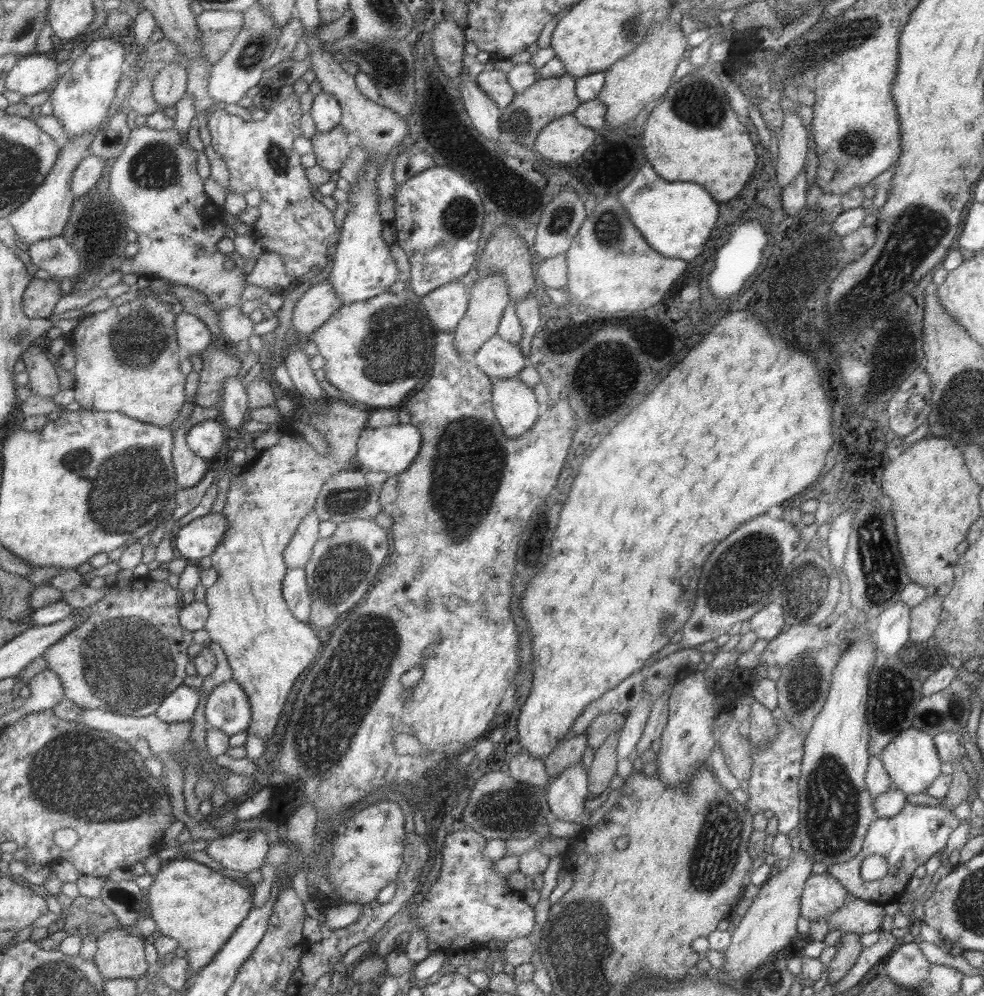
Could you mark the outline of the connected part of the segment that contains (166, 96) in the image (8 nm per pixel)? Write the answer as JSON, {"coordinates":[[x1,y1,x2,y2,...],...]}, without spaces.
{"coordinates":[[176,64,167,65,152,78,152,96,155,103,167,108,186,94,187,70]]}

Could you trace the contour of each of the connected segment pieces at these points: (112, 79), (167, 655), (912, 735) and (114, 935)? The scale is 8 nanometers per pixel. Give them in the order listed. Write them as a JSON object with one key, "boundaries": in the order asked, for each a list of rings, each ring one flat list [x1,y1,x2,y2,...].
{"boundaries":[[[117,35,96,39,74,60,69,71,57,80,50,100,54,104,53,116,63,124,67,138,78,137,83,133,97,134,118,97,118,86,122,82,128,55]],[[143,576,132,578,124,587,112,584,104,588,104,595,92,605,75,609,74,614,86,614,77,626,48,648,43,656,48,668,61,678,66,698,84,709,116,711,123,715,145,716,158,706,185,678,187,646,193,642,179,626,177,591,167,580,153,581]],[[912,726,899,733,888,742,878,754,883,769,892,782,892,788,910,794,926,793,931,782,940,774,940,761,930,734,925,734]],[[114,928,104,932,98,939,98,953,94,961,108,979,134,978,147,970,143,956,141,936,132,929]]]}

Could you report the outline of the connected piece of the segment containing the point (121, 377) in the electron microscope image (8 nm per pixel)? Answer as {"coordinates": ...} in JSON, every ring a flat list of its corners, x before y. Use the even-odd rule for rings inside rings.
{"coordinates":[[144,291,133,301,104,312,84,315,68,336,78,355,75,400,81,408,103,412,121,412,141,423,169,427,183,406,185,374,179,372,175,342,175,316,169,304,153,300],[157,318,157,320,139,320]]}

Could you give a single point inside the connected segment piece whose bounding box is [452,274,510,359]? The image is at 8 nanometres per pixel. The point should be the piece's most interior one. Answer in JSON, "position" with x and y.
{"position":[488,297]}

